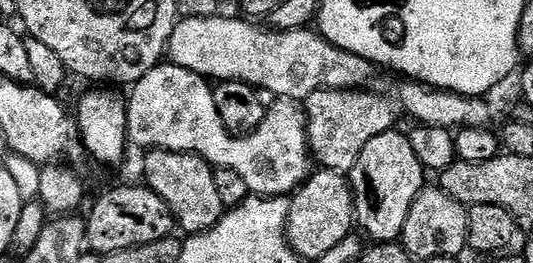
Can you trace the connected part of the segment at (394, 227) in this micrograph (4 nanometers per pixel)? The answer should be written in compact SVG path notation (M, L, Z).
M398 131L372 138L372 142L360 150L356 166L348 173L350 191L354 193L354 219L361 235L374 244L393 244L401 237L412 202L416 202L428 184L428 173L420 158L416 158L409 135Z

